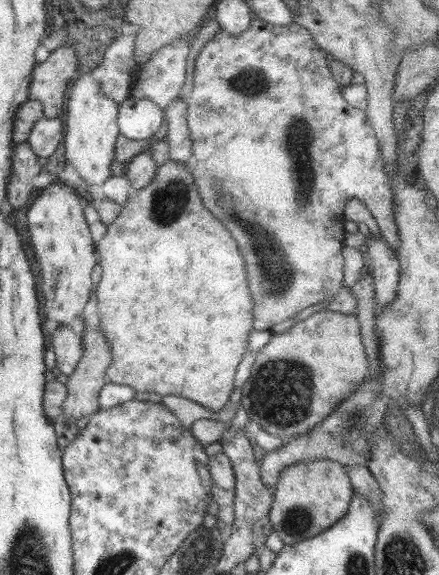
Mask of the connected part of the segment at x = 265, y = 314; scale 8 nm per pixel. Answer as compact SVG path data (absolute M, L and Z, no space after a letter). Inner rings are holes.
M252 18L248 30L244 30L240 36L230 36L224 30L218 33L200 50L195 62L194 88L187 99L187 125L191 132L193 149L190 173L202 198L203 205L210 210L212 216L216 216L224 228L232 234L232 238L238 242L238 250L246 262L248 270L248 286L254 298L253 329L257 331L270 330L274 324L280 324L284 320L293 318L298 312L314 305L330 302L332 296L337 296L343 287L343 254L344 245L344 207L350 199L357 199L368 212L373 215L380 229L381 240L394 251L399 247L399 230L394 218L393 190L390 179L384 173L384 159L380 155L380 147L374 129L370 126L366 111L352 107L342 93L342 88L334 82L329 69L330 57L322 52L313 37L298 23L286 24L286 26L274 26L266 20ZM254 134L276 134L272 140L272 146L254 146Z

